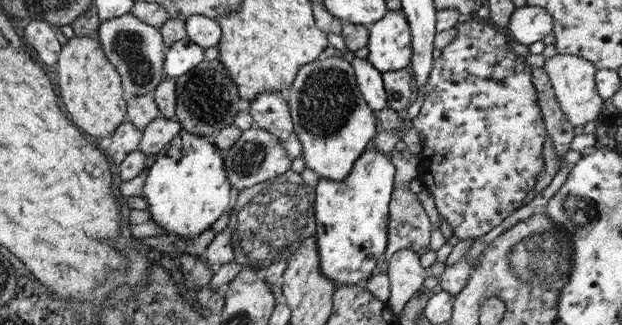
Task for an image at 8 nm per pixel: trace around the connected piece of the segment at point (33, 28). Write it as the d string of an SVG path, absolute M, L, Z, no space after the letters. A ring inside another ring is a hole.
M43 20L31 21L25 25L25 41L35 49L41 65L53 69L62 45L57 42L52 27Z

